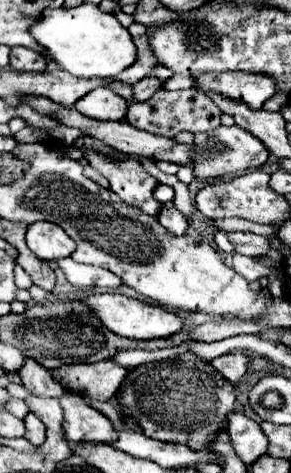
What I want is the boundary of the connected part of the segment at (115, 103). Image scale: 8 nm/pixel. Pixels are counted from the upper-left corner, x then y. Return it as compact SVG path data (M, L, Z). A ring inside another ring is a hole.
M95 88L79 102L75 102L75 108L81 114L87 114L89 118L101 118L101 120L119 120L127 114L127 102L119 94L115 94L111 88Z

